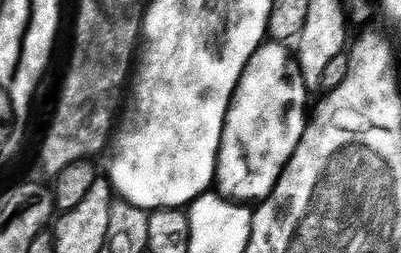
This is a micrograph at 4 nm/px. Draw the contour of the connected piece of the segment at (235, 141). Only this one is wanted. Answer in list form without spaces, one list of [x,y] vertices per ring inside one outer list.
[[[277,45],[276,50],[276,86],[268,86],[272,78],[268,74],[241,73],[240,86],[232,98],[228,115],[224,121],[224,135],[220,141],[220,155],[216,158],[216,181],[218,194],[239,204],[256,204],[265,198],[271,198],[272,189],[284,171],[284,163],[292,159],[292,153],[298,148],[304,130],[310,118],[304,109],[308,106],[310,87],[304,82],[303,73],[297,59],[290,53],[288,46]]]

